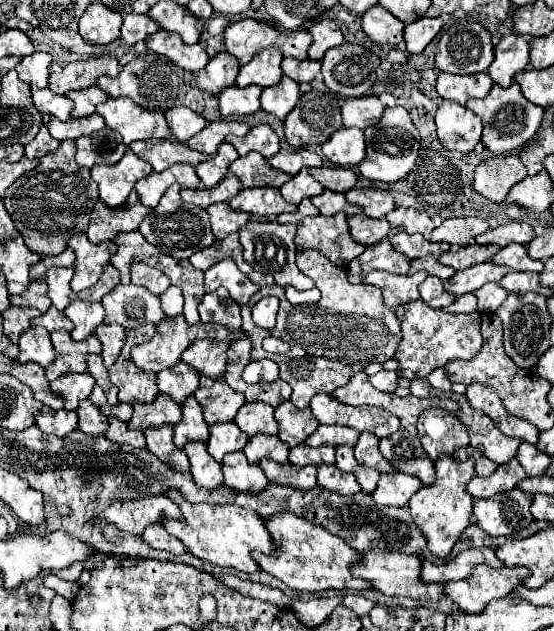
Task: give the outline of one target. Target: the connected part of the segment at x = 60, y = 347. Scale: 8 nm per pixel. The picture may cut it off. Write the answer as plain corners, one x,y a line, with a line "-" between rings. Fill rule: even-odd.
53,331
51,343
55,347
55,363
45,369
45,377
55,381
65,373
85,373
87,363
85,357
89,353
101,353
101,343
95,335
89,335
83,341
73,341
67,331

